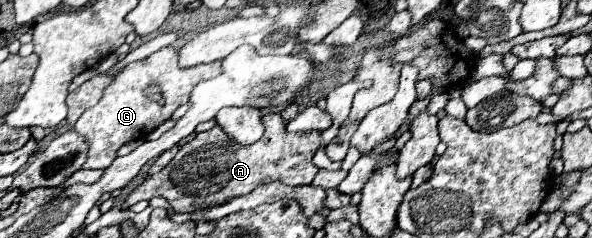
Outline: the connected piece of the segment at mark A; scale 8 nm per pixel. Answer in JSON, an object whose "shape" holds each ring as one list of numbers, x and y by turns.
{"shape":[[265,113,263,125,263,137,249,147,239,145,219,125,215,125,211,131,195,135,195,139,185,143,161,173,147,177,125,199,123,209,129,209,137,201,149,201,151,197,159,195,165,197,177,213,191,213,197,205,225,203,231,197,247,195,255,187,271,181,281,181,285,185,311,185,319,171,313,165,313,155,321,145,321,133,287,133,283,119,277,113]]}

